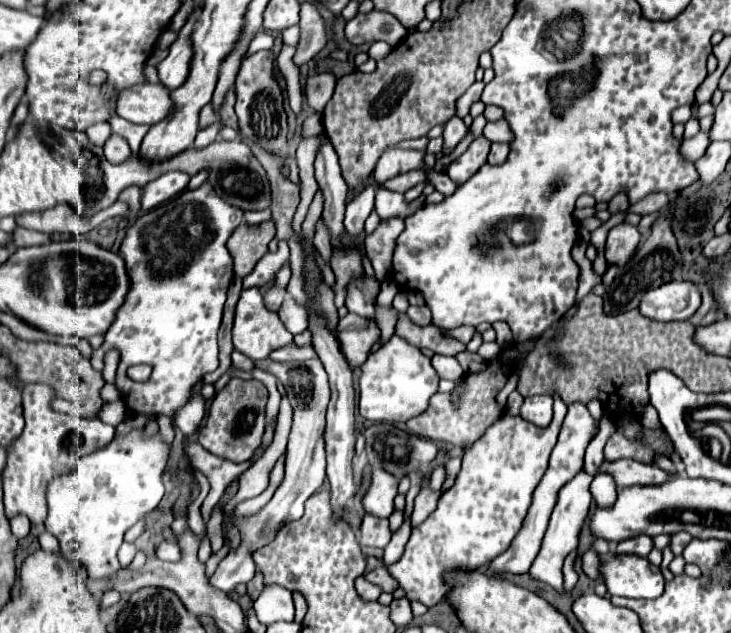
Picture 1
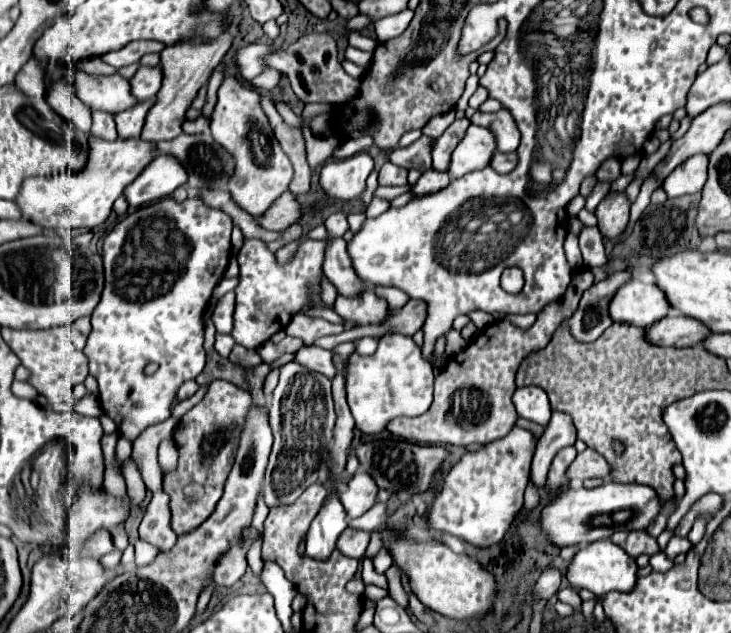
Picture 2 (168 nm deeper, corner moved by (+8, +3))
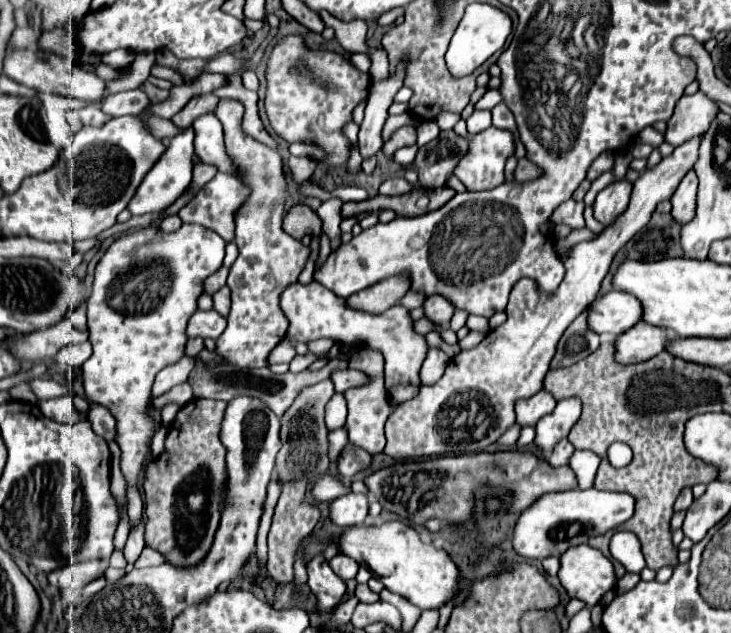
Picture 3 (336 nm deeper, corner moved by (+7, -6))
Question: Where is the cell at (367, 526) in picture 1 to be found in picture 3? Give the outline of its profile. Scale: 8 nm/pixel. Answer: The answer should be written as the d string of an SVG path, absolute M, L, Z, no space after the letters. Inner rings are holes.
M335 555L329 563L329 567L343 579L343 581L349 581L357 575L357 569L359 565L355 561L351 561L349 557L343 557L343 555Z

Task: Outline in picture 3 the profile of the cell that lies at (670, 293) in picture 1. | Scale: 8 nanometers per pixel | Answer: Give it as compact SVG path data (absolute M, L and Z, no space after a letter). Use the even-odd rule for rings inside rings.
M609 291L587 307L587 327L595 333L619 335L639 321L641 305L629 293Z

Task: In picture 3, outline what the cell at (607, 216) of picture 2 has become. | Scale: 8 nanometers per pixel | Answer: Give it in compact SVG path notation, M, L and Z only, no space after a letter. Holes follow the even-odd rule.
M627 179L613 181L595 197L593 203L595 219L601 221L603 225L611 225L611 221L615 221L615 217L619 217L627 209L629 197L631 197L631 183Z

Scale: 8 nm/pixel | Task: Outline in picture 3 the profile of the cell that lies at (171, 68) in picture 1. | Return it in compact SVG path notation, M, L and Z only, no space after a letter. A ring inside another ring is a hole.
M141 89L109 95L101 103L101 111L109 117L123 117L123 115L139 115L149 105L147 95Z

